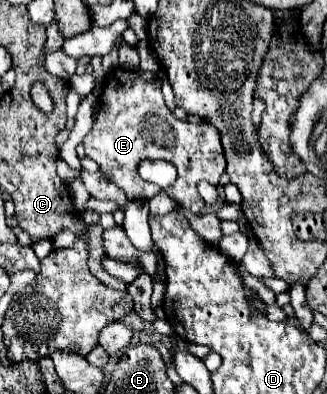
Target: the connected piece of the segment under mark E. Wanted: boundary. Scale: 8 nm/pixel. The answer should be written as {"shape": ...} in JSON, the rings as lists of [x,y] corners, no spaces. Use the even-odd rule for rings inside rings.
{"shape":[[[122,67],[106,75],[94,127],[84,137],[82,145],[86,155],[94,159],[106,175],[110,175],[112,183],[116,183],[128,199],[149,200],[161,191],[159,186],[144,181],[138,175],[140,161],[170,161],[178,169],[178,179],[166,189],[166,193],[192,213],[200,213],[206,205],[196,189],[198,181],[206,179],[218,187],[226,169],[220,135],[210,123],[190,125],[188,121],[178,121],[166,107],[162,85],[158,81],[144,81],[136,71],[126,71]]]}

